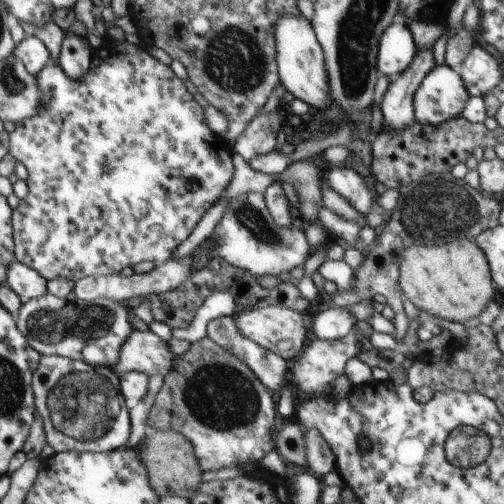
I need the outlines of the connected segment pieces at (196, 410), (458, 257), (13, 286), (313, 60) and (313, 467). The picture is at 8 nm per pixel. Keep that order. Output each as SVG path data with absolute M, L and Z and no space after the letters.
M205 337L192 343L188 352L175 358L173 368L164 376L164 385L156 396L155 404L152 404L150 426L160 430L172 429L188 438L202 472L238 468L246 464L258 466L266 453L275 449L272 428L277 406L274 393L260 382L241 359Z
M466 238L439 246L416 242L410 248L406 248L399 265L399 286L404 296L414 303L418 310L461 324L479 316L493 299L496 291L492 288L491 271L484 252L474 239Z
M17 261L7 267L5 282L22 303L47 295L47 281L32 268Z
M280 15L273 25L275 62L279 82L296 99L308 104L312 111L328 110L332 106L328 97L328 82L323 51L316 39L311 22L300 15Z
M316 428L304 429L306 470L323 478L335 470L335 455Z

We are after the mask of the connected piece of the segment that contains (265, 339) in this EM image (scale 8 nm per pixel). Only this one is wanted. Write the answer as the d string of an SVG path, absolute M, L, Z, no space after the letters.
M279 305L244 309L237 315L235 313L232 318L235 328L245 338L252 340L264 349L278 354L290 363L298 358L308 342L302 314L291 309L281 308Z

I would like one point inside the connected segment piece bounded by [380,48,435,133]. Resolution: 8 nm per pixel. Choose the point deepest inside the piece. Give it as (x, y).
(397, 105)

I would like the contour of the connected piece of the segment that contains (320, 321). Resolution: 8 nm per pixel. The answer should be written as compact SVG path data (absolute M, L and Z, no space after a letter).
M322 305L318 312L313 314L312 332L319 340L339 340L353 331L356 322L346 307L330 308Z

